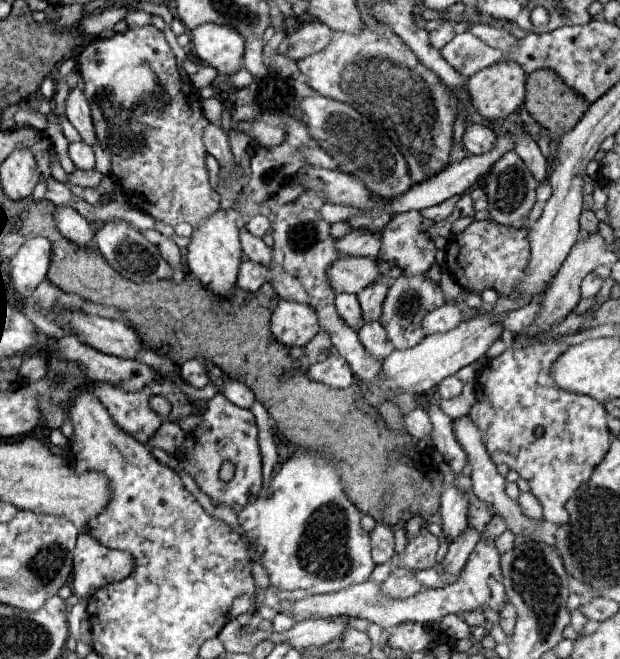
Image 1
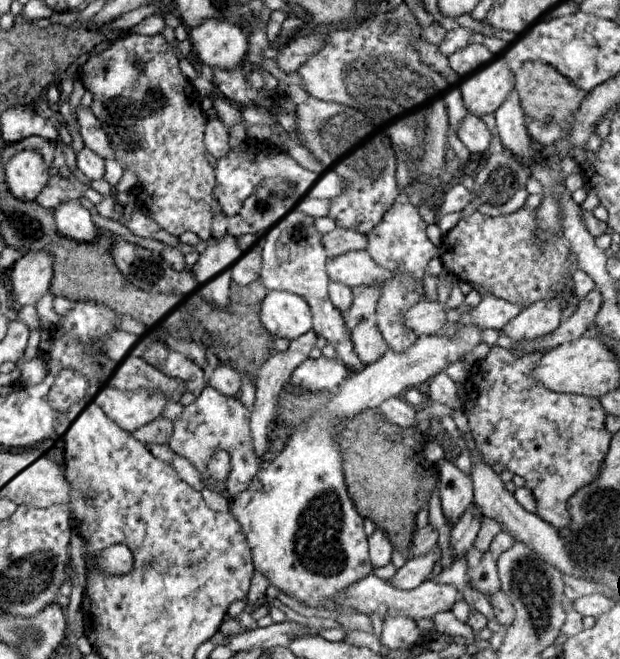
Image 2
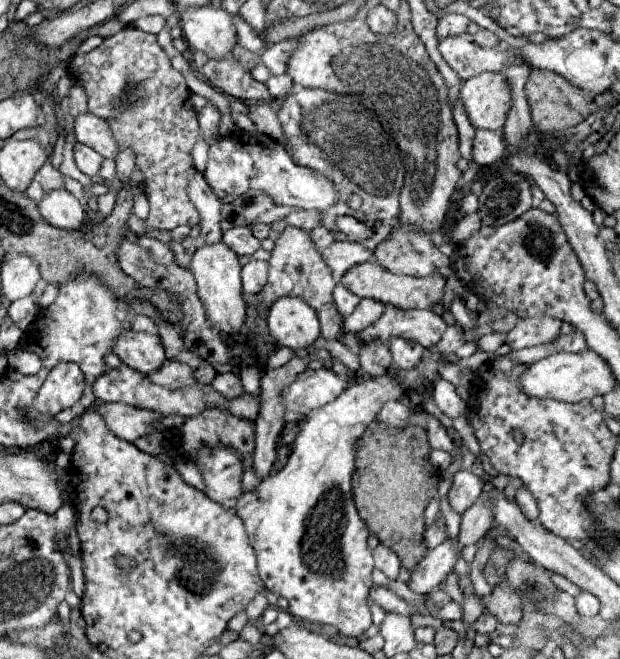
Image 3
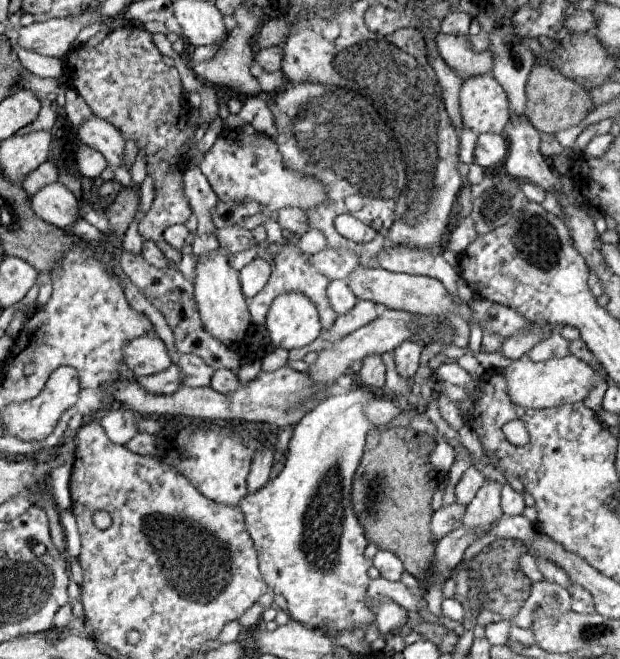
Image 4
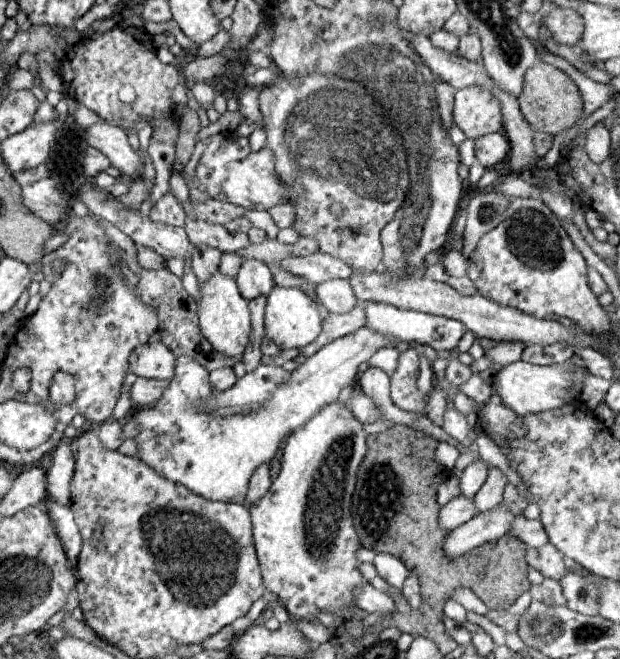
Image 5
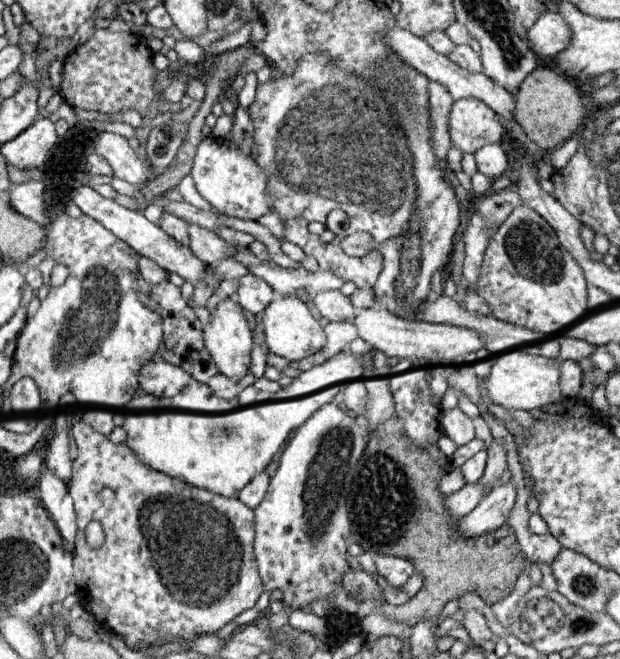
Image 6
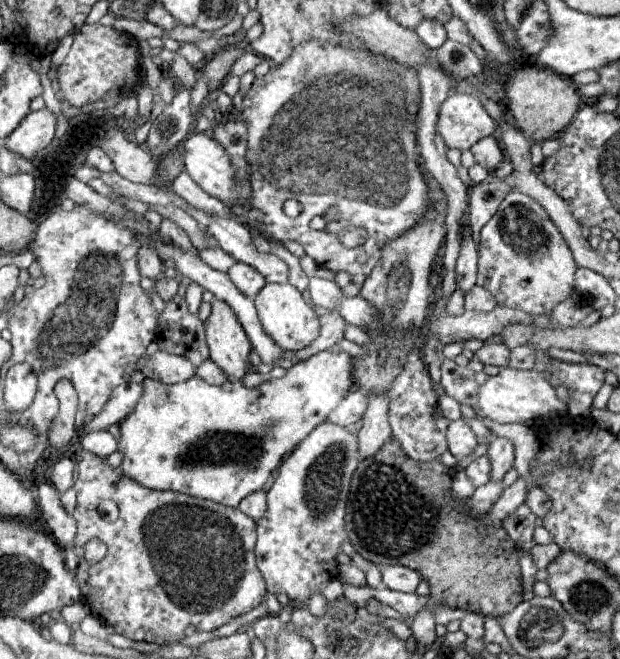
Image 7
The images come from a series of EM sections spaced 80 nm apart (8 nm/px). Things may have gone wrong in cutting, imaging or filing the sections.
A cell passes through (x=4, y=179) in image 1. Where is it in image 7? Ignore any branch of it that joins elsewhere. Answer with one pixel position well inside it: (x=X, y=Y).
(x=38, y=130)

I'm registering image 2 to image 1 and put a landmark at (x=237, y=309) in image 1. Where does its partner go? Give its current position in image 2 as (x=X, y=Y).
(x=230, y=300)

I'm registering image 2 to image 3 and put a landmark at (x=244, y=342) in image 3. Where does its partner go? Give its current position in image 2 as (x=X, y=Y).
(x=237, y=334)

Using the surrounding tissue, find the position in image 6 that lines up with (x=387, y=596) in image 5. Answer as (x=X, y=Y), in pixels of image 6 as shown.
(x=386, y=590)

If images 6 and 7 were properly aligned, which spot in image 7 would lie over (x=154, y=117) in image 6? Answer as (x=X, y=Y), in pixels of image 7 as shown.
(x=153, y=112)

